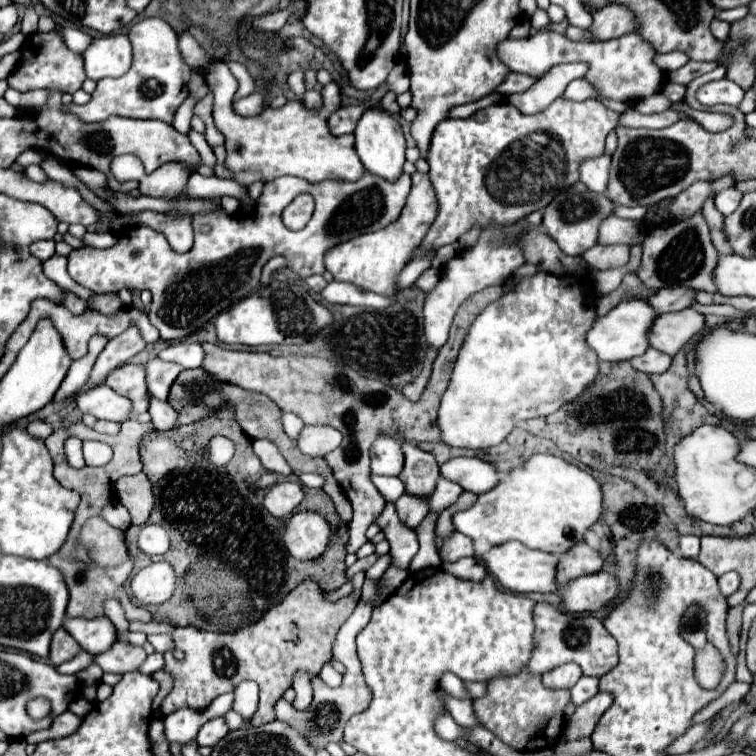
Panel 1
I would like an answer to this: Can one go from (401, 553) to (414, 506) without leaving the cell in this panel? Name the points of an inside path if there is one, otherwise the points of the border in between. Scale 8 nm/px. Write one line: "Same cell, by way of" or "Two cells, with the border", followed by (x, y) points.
Two cells, with the border (395, 504), (395, 508), (398, 517), (400, 518), (400, 521), (404, 525), (406, 525), (408, 529), (415, 530)

